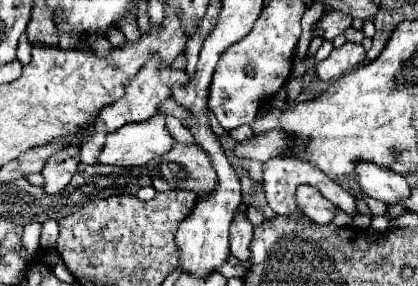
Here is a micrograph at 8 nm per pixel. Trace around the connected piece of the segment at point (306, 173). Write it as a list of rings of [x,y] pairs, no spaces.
[[[281,157],[281,159],[271,159],[267,163],[263,163],[263,191],[265,191],[265,197],[267,197],[267,203],[269,207],[277,213],[277,215],[295,215],[299,213],[295,201],[293,201],[293,193],[297,189],[297,185],[301,183],[309,183],[313,187],[317,187],[327,199],[333,201],[333,205],[337,205],[339,209],[343,209],[345,213],[349,213],[351,217],[357,213],[355,211],[355,199],[341,187],[337,185],[333,179],[325,177],[325,173],[315,167],[309,159],[301,159],[301,157]]]

